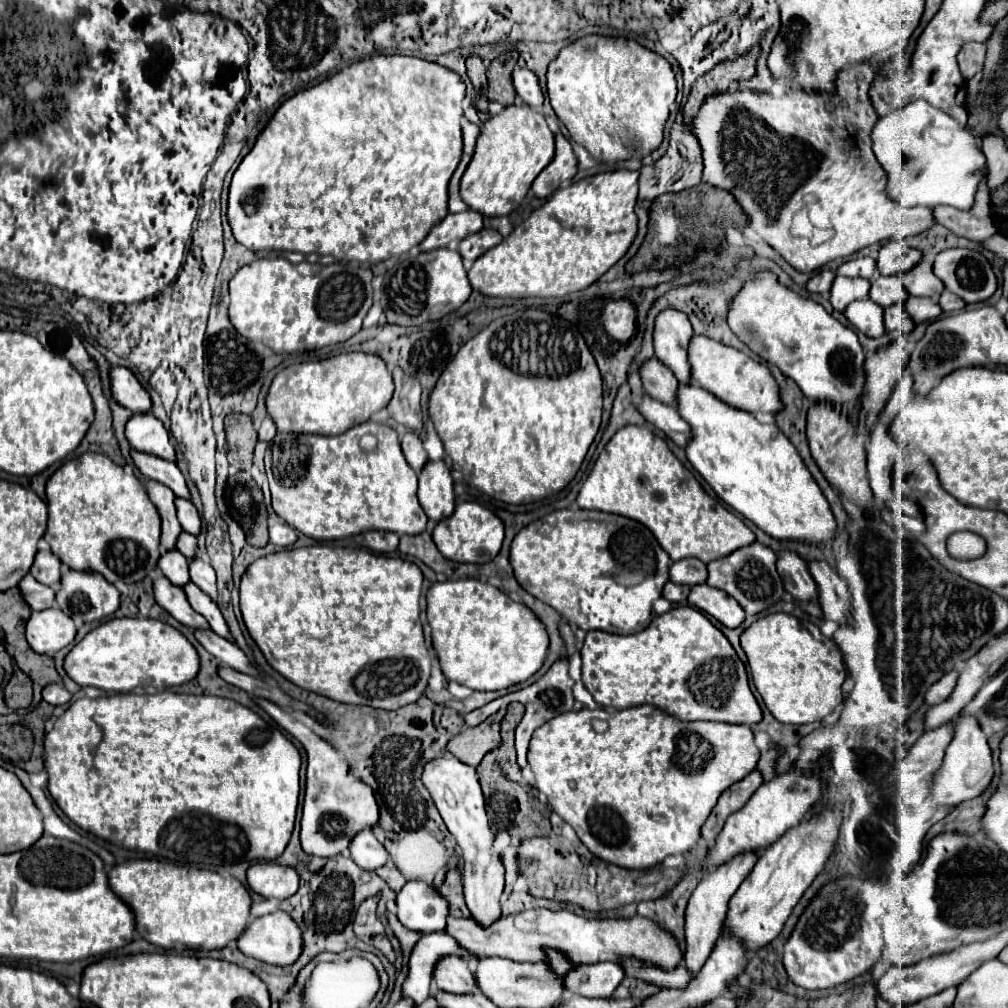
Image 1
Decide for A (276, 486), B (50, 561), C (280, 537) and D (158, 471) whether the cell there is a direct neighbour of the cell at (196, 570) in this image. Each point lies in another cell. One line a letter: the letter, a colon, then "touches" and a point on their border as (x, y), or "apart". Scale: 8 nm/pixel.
A: apart
B: apart
C: apart
D: apart

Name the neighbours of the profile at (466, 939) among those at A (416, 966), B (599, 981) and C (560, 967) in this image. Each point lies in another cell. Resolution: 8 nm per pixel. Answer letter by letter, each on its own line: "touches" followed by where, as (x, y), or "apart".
A: touches (460, 944)
B: touches (599, 962)
C: touches (561, 953)

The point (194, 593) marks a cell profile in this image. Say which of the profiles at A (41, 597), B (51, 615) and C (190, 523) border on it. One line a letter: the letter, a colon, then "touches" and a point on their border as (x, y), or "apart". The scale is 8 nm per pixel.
A: apart
B: apart
C: apart

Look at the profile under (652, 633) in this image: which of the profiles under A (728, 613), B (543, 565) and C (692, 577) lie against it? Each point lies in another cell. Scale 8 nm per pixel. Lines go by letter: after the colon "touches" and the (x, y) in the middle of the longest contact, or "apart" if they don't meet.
A: touches (694, 606)
B: touches (621, 634)
C: apart

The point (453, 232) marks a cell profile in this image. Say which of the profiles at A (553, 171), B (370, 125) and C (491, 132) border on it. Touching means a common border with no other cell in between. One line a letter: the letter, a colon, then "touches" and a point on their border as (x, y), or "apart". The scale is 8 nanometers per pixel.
A: apart
B: touches (432, 228)
C: touches (476, 211)

